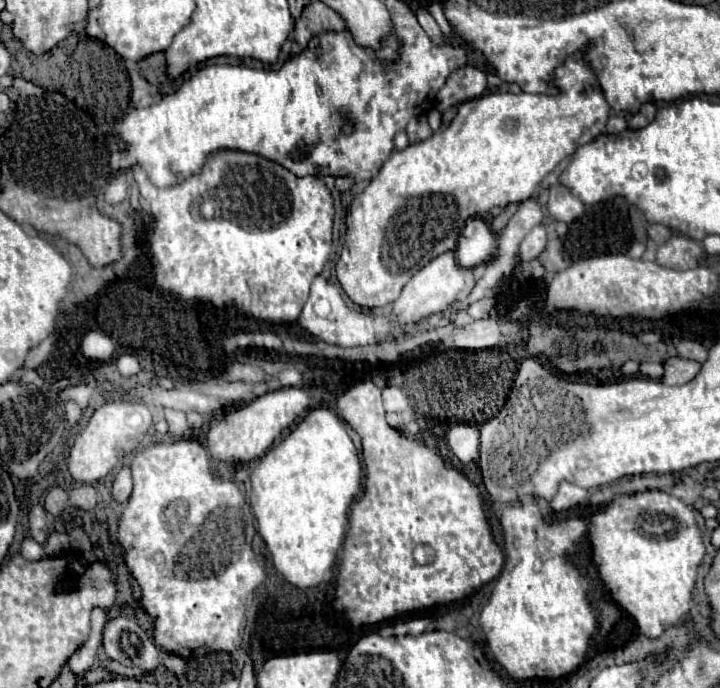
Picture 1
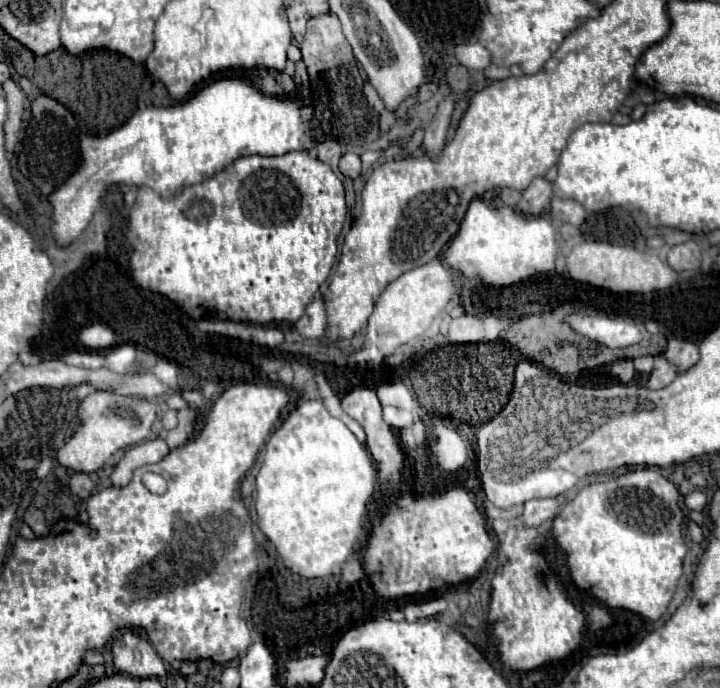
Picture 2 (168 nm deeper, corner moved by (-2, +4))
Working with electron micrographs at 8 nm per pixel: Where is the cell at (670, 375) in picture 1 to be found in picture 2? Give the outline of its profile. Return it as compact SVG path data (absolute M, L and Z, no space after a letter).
M657 355L655 357L655 369L647 381L647 387L649 389L661 389L661 387L667 387L675 377L679 375L679 369L667 361L665 355Z

